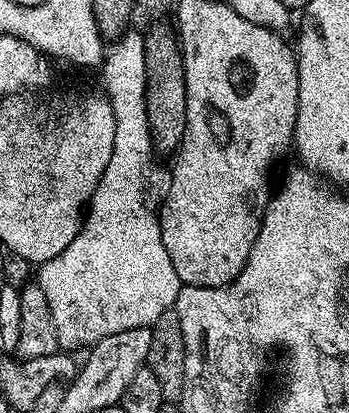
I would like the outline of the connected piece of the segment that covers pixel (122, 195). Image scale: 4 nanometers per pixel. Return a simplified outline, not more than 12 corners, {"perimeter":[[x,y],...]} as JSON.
{"perimeter":[[144,41],[104,52],[113,153],[38,268],[57,337],[150,327],[181,286],[151,204]]}

